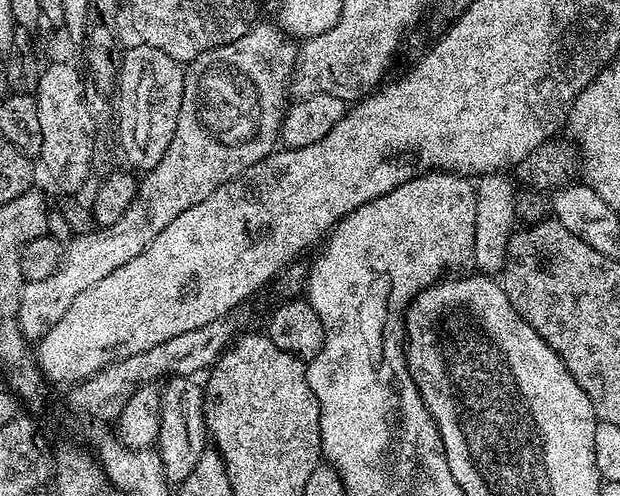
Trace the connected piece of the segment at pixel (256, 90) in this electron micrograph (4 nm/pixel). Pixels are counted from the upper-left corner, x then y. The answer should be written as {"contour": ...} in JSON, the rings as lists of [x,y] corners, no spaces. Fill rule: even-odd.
{"contour":[[[254,24],[248,33],[226,45],[215,47],[194,61],[188,62],[185,82],[181,85],[181,106],[177,109],[177,126],[169,137],[169,146],[163,149],[159,163],[151,167],[140,178],[137,186],[137,197],[123,211],[123,215],[115,224],[108,227],[97,227],[87,233],[76,234],[73,242],[65,245],[65,256],[61,266],[47,279],[42,281],[25,281],[21,286],[21,302],[17,318],[21,324],[21,334],[26,339],[40,339],[59,319],[63,319],[63,311],[71,307],[75,295],[79,291],[87,291],[99,279],[111,275],[123,263],[131,263],[135,255],[139,255],[175,219],[175,215],[183,215],[187,207],[195,207],[211,191],[215,191],[231,178],[245,173],[247,167],[259,163],[274,152],[279,141],[281,119],[286,108],[285,92],[291,89],[293,71],[297,68],[299,45],[289,34],[281,32],[276,24]]]}

